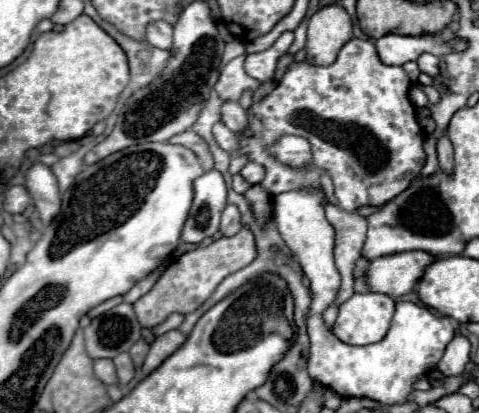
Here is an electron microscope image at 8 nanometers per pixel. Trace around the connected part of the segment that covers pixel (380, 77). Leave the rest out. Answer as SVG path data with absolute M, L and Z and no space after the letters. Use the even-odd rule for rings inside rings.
M352 38L350 42L342 46L336 62L330 66L316 66L306 60L292 62L286 74L282 76L282 80L278 82L278 86L248 110L248 126L238 132L240 148L232 152L232 158L248 156L250 162L256 160L260 166L264 166L266 170L264 188L270 190L272 196L280 192L288 192L292 188L318 188L322 170L326 170L334 182L336 204L332 202L326 204L326 218L336 230L334 258L342 274L342 286L340 286L336 302L324 312L324 320L328 328L332 328L338 316L338 304L342 304L354 294L352 270L354 270L356 260L360 258L360 250L366 238L366 220L354 214L354 210L360 206L382 206L388 200L392 200L394 196L398 196L402 190L408 188L408 184L418 176L418 172L422 170L426 162L426 154L422 150L424 132L416 120L416 112L408 98L408 90L410 90L410 80L400 66L382 64L370 40ZM284 134L296 134L296 136L304 136L310 140L314 160L306 176L272 176L272 160L268 160L266 146Z

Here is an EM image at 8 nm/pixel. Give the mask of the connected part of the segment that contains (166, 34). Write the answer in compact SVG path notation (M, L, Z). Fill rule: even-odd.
M166 22L150 24L146 30L146 42L162 50L172 50L172 26Z

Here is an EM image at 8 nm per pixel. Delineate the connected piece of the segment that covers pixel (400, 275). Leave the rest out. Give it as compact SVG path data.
M400 252L370 260L362 276L366 278L370 292L382 292L398 298L414 290L424 268L432 262L434 256L428 252Z

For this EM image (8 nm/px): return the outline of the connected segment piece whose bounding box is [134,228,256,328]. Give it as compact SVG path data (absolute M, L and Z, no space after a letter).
M242 228L236 236L230 236L230 238L222 236L214 240L210 246L200 246L182 254L178 260L174 260L166 268L166 272L154 284L154 288L134 302L134 310L140 324L144 328L154 328L162 324L174 312L190 314L198 310L228 274L248 266L254 258L256 258L256 246L254 246L254 236L250 234L248 228Z

